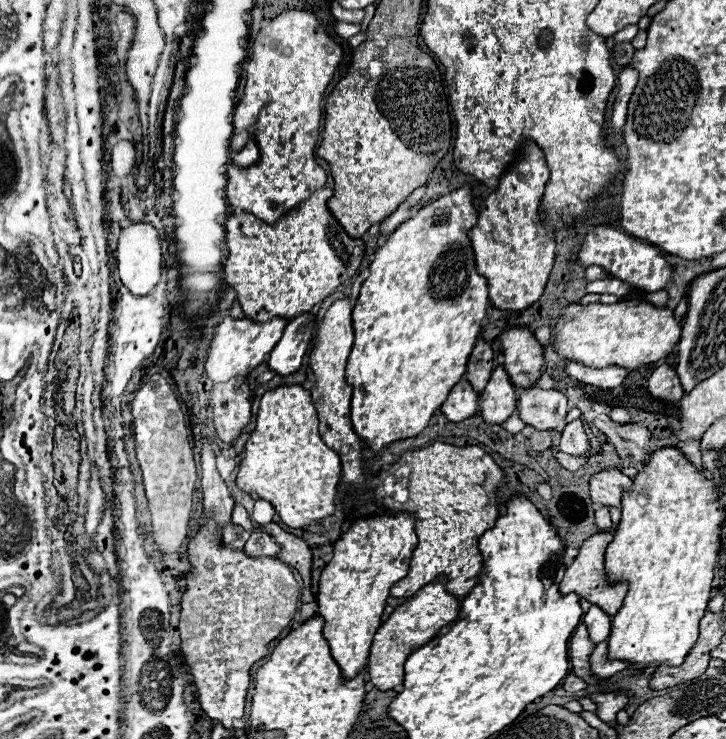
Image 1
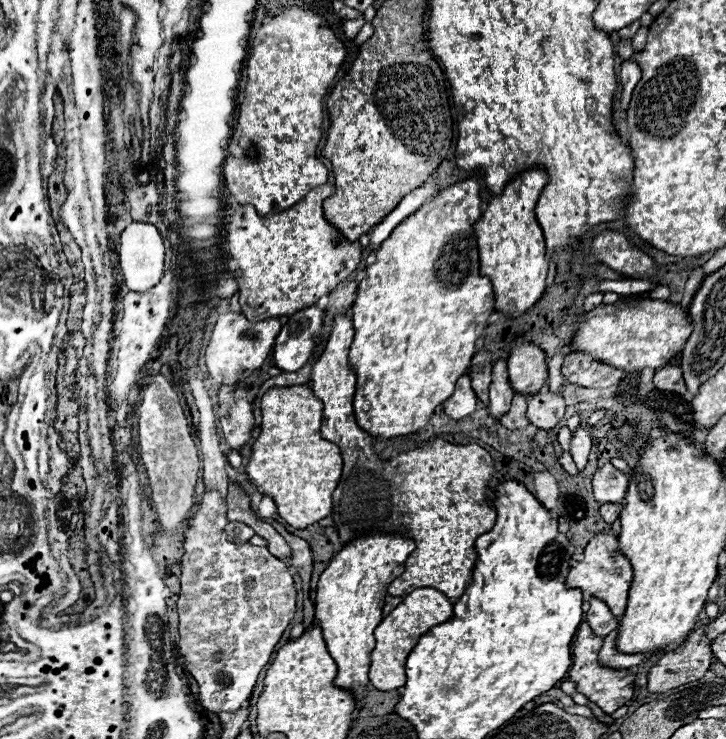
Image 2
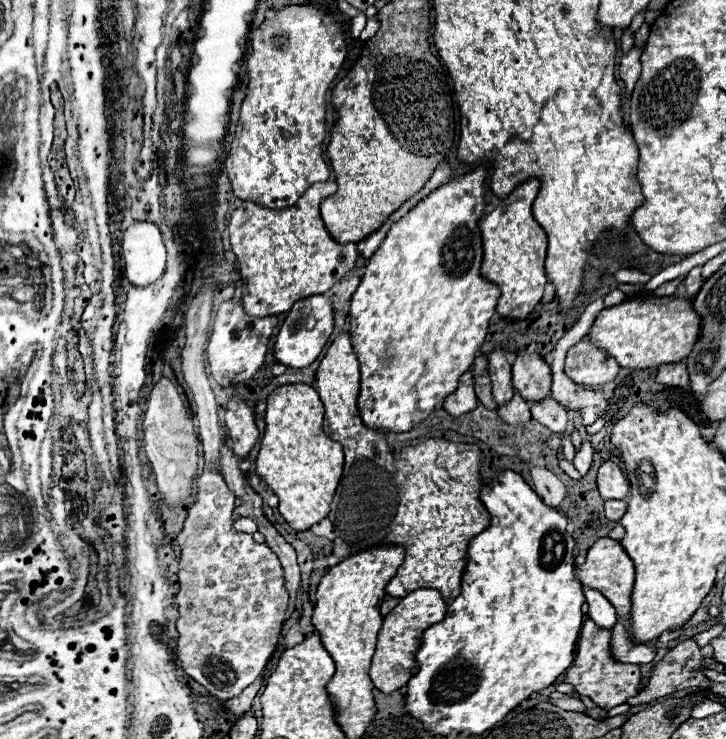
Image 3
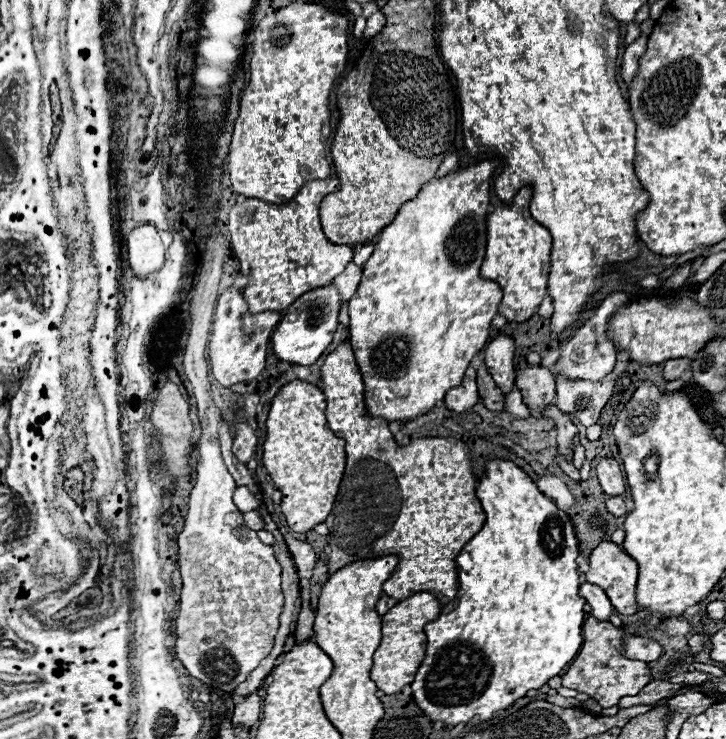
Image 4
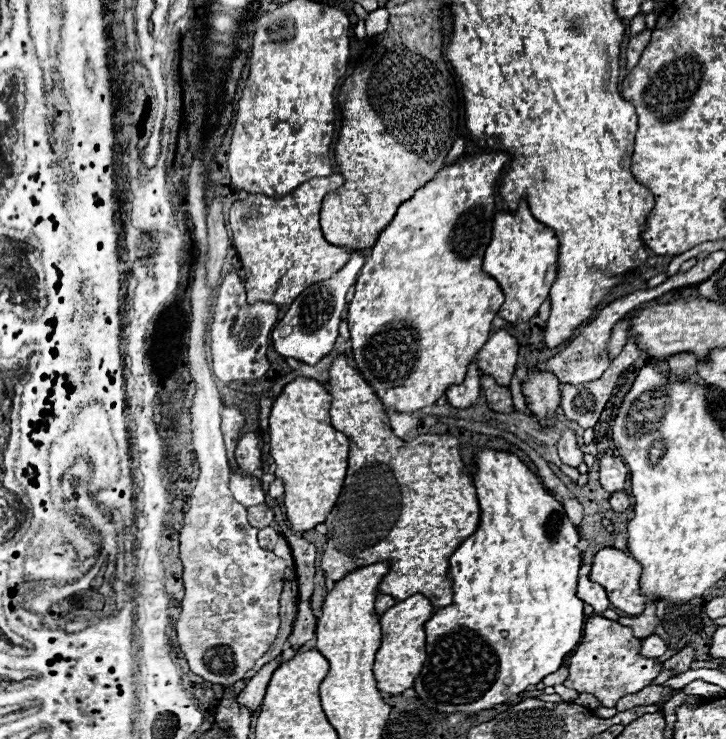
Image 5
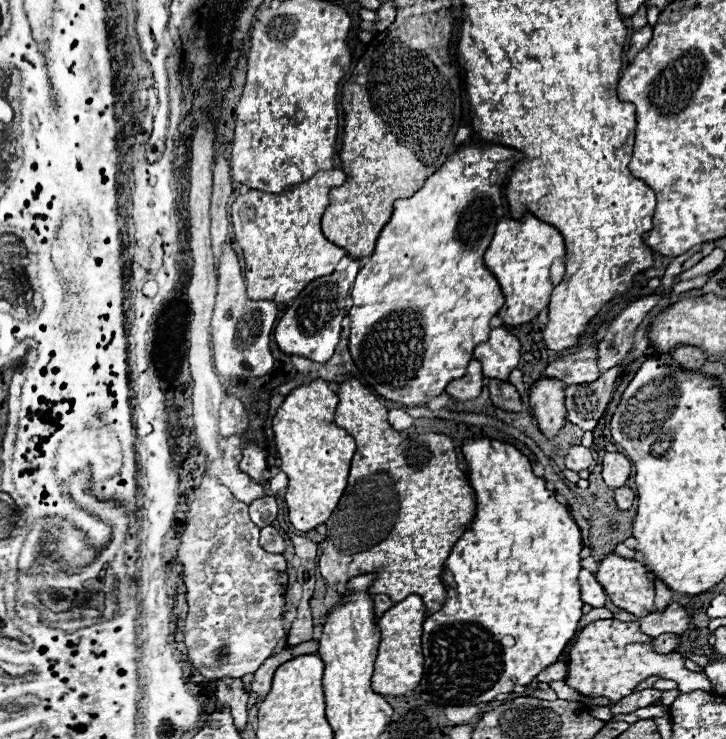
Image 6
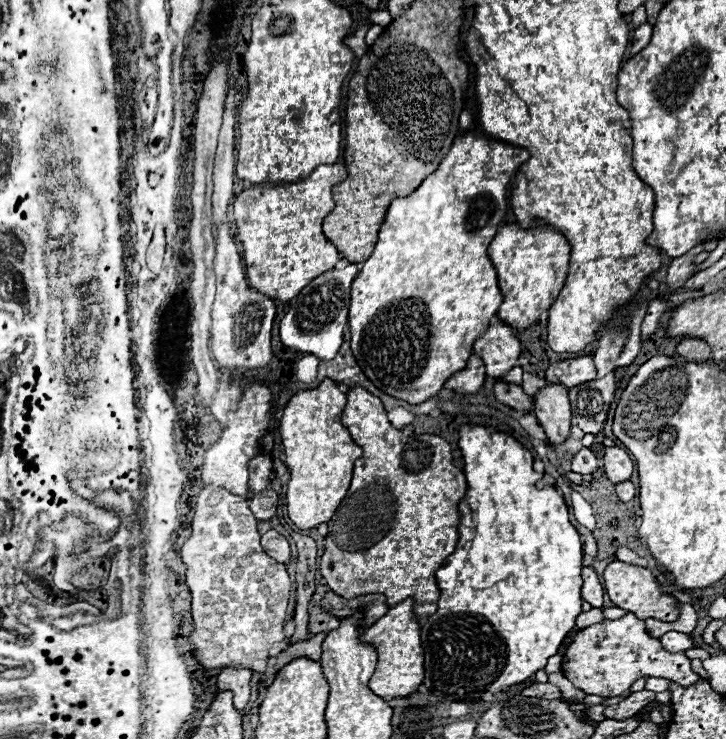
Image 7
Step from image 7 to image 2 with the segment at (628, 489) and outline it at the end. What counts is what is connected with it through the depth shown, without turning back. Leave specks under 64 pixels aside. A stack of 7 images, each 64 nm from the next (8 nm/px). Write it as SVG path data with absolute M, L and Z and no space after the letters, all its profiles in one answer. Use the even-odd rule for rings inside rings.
M602 504L600 506L600 516L606 524L612 524L618 518L618 514L622 512L622 508L624 508L622 504Z

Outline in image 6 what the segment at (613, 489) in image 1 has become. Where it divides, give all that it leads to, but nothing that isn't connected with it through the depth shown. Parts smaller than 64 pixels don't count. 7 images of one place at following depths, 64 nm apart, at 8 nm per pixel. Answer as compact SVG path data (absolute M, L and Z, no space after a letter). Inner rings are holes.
M606 452L602 458L602 478L608 488L616 490L626 486L630 476L630 460L620 452Z

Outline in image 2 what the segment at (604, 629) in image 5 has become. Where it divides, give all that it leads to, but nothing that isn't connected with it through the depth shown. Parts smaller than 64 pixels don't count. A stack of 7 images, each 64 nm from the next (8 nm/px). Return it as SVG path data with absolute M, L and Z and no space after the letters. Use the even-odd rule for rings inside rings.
M586 622L580 624L574 642L572 642L572 666L568 670L568 680L578 684L578 692L588 696L590 702L594 702L604 714L616 712L620 706L626 706L632 696L634 696L634 674L630 674L626 668L624 670L610 670L610 668L600 668L596 664L596 652L600 650L604 638L592 636L592 630L588 628Z

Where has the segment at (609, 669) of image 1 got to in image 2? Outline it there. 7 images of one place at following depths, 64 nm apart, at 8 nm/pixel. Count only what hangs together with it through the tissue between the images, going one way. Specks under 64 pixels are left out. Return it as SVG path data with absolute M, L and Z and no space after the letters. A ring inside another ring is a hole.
M610 632L604 642L602 642L602 648L598 652L598 664L604 666L604 668L632 668L632 666L638 666L640 662L644 662L646 656L622 656L620 652L616 652L616 636L618 632Z

